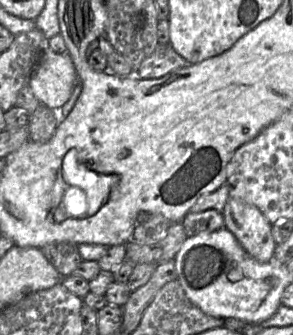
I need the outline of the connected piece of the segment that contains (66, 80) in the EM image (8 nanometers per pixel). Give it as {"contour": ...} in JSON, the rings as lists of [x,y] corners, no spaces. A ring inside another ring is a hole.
{"contour":[[[46,48],[27,86],[40,105],[59,110],[69,100],[77,83],[77,72],[69,54],[56,54]]]}

